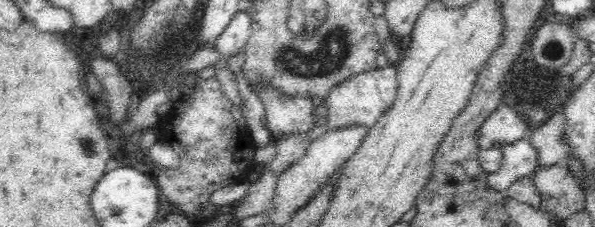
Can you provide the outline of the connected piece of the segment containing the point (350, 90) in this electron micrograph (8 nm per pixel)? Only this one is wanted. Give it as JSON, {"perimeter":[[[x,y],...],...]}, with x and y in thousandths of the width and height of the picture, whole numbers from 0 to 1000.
{"perimeter":[[[652,291],[603,322],[580,348],[570,374],[560,374],[560,392],[555,392],[550,427],[543,436],[543,463],[550,476],[548,507],[539,529],[546,577],[587,555],[627,559],[647,480],[654,480],[654,463],[661,454],[661,427],[667,427],[667,366],[666,295]]]}

